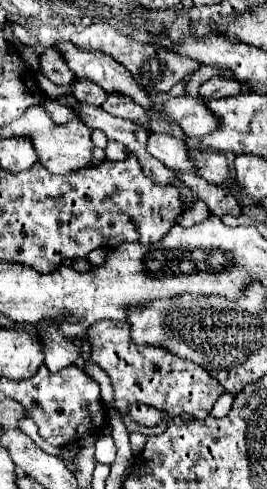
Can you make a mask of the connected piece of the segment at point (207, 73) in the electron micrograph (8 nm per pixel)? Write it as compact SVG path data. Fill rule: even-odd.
M200 64L198 72L192 76L190 84L188 84L188 94L190 96L196 96L198 92L198 86L202 82L206 82L210 76L222 76L222 78L234 78L234 74L230 70L220 70L220 68L214 68L214 66L208 66L208 64Z

